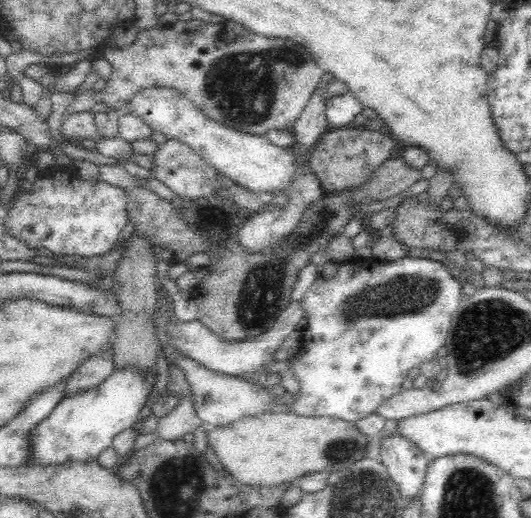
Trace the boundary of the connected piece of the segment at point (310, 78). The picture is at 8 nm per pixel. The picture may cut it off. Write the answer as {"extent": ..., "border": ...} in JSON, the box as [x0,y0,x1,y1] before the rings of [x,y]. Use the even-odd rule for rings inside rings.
{"extent":[68,18,324,136],"border":[[[192,18],[189,21],[178,20],[167,28],[139,28],[135,41],[130,45],[124,49],[104,45],[99,49],[99,56],[107,59],[112,67],[105,88],[99,92],[79,91],[68,107],[69,114],[91,111],[101,101],[122,113],[139,90],[166,87],[177,90],[213,121],[237,131],[262,136],[269,130],[285,131],[294,125],[324,73],[307,48],[300,43],[289,38],[261,36],[247,30],[240,23],[226,19],[215,24]]]}

